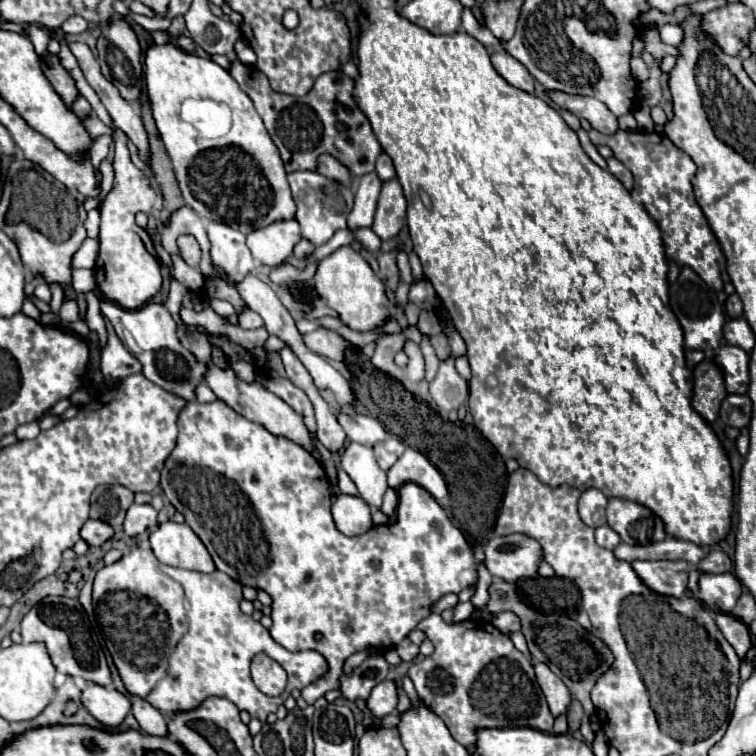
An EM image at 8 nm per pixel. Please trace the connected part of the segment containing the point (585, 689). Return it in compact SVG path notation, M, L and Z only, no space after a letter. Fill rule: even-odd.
M492 583L490 585L490 601L486 607L490 613L500 611L512 611L522 621L522 631L528 641L530 653L536 661L548 663L550 669L564 681L564 685L570 689L570 693L582 703L586 713L594 713L594 705L590 701L590 691L596 683L596 679L612 665L614 657L610 649L592 633L586 633L574 619L562 617L562 615L542 615L538 611L532 611L528 605L518 601L518 591L514 583ZM546 643L546 653L544 653Z

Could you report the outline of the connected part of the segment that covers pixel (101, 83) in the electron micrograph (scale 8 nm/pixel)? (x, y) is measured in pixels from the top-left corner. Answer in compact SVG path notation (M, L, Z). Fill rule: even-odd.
M72 43L70 49L72 49L74 57L78 59L78 63L82 65L84 77L88 79L92 89L98 93L102 105L106 107L108 115L112 117L112 125L116 129L124 131L124 135L138 147L140 159L148 163L150 147L148 147L148 135L146 135L140 115L134 111L132 105L126 105L126 101L122 101L122 97L118 97L118 89L114 89L114 85L110 85L110 81L106 81L102 77L100 69L98 69L98 61L94 61L94 55L88 49L88 45Z

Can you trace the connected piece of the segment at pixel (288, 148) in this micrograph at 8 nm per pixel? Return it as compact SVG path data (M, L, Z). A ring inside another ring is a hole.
M240 61L232 63L230 75L252 99L272 141L282 155L286 173L300 169L316 171L316 159L322 153L338 157L346 167L350 167L356 177L374 171L374 163L382 153L382 147L370 127L368 117L354 101L354 79L350 79L342 71L324 73L322 77L318 77L310 93L302 97L276 93L274 89L270 89L270 81L264 73L260 73L256 67L246 67Z

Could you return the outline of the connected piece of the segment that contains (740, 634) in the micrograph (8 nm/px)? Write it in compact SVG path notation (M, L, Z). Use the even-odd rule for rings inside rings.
M724 613L716 615L716 625L724 633L726 641L734 647L734 651L740 657L740 661L744 661L746 655L748 655L748 651L750 651L750 647L752 647L748 627L742 625L742 621L734 621L732 615L724 615Z

